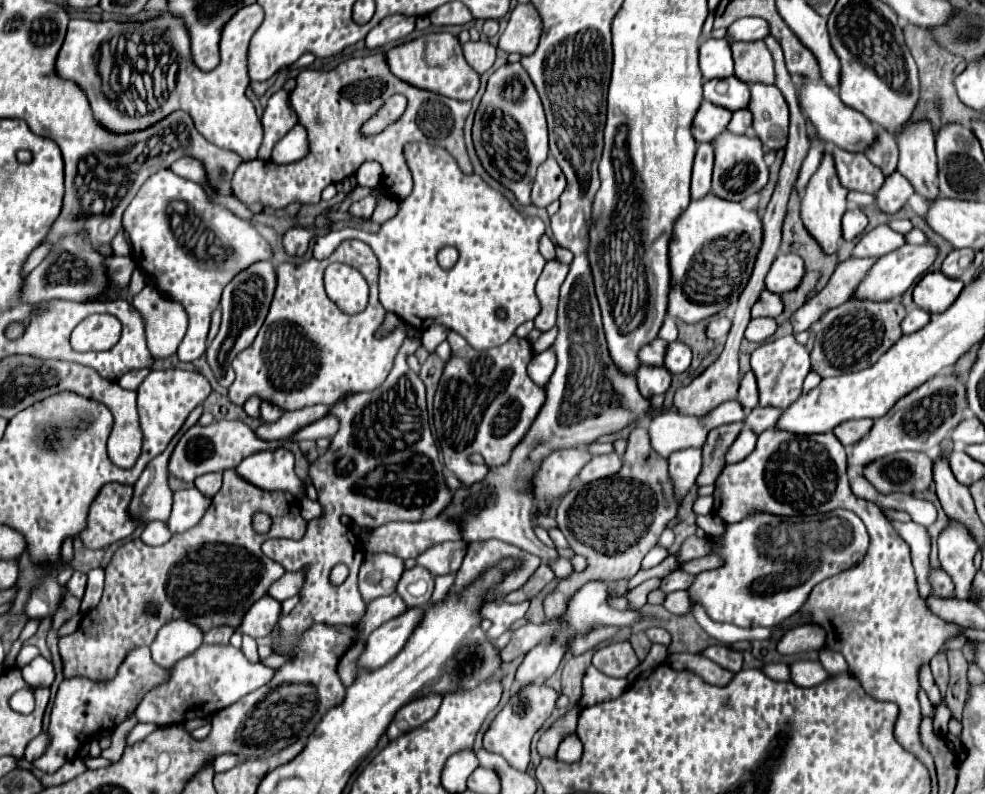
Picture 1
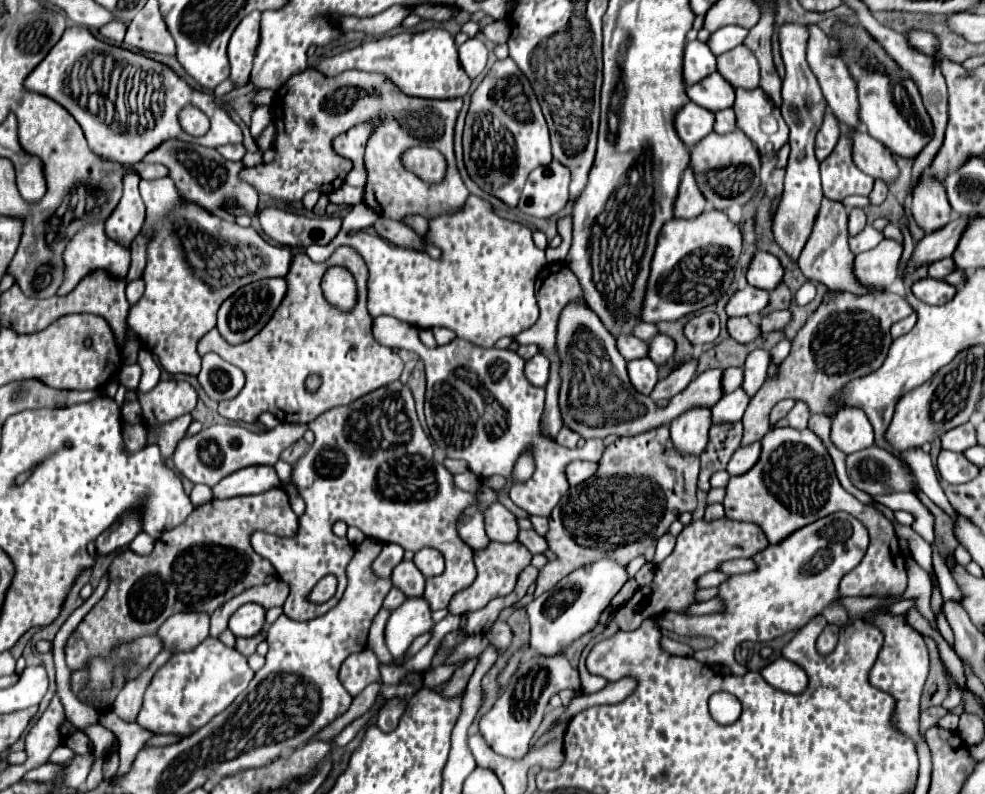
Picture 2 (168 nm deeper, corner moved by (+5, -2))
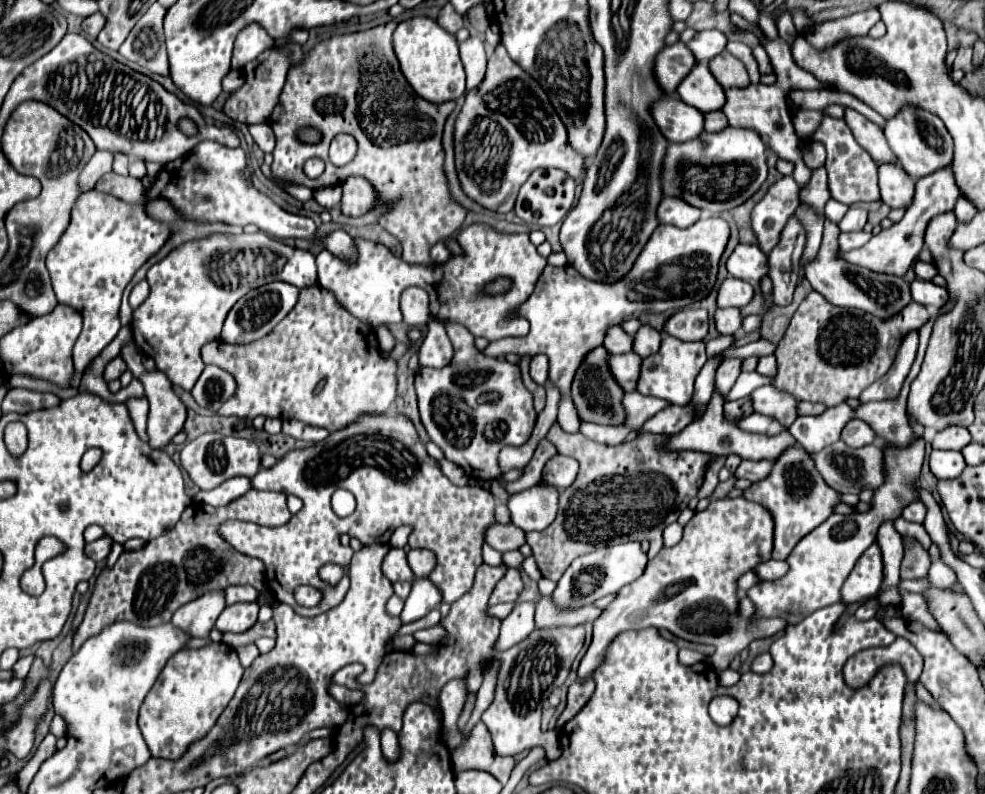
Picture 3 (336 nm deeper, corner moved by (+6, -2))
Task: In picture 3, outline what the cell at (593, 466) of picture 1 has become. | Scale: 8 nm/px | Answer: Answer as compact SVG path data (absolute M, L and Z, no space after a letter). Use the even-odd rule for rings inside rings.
M555 454L551 460L547 460L543 468L543 482L565 490L577 478L577 470L579 470L577 460L563 454Z

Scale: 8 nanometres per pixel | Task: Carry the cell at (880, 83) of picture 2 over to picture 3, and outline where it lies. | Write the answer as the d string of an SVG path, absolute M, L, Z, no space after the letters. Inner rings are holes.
M905 108L899 116L887 120L885 138L899 158L903 170L915 180L937 172L937 168L947 168L953 162L953 140L945 124L935 114L929 114L921 108Z

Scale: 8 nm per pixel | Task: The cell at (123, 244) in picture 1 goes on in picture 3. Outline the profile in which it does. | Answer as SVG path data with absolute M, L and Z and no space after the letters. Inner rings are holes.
M117 152L115 160L113 160L113 172L121 174L121 176L127 176L127 166L129 166L129 156Z

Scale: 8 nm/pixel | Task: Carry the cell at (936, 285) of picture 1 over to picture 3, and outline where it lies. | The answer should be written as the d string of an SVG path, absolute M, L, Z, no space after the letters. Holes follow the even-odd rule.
M913 280L911 282L911 294L913 294L913 300L917 304L935 306L935 308L945 306L945 302L949 300L949 294L947 294L945 288L935 286L933 282L923 282L923 280Z

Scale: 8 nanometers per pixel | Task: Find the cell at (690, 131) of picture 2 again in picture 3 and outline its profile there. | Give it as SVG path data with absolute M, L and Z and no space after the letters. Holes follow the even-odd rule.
M661 96L651 104L651 116L669 142L695 140L703 132L703 112L675 96Z

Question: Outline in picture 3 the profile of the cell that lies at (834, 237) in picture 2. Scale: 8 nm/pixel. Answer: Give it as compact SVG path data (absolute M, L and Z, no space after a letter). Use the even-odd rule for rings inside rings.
M825 220L821 250L819 250L817 258L813 262L809 262L805 268L805 278L811 282L813 290L819 292L829 304L839 306L839 308L863 310L867 314L877 316L879 320L889 320L889 318L897 316L897 312L901 312L911 302L909 284L899 276L877 274L877 272L865 270L861 266L855 266L855 264L849 264L849 262L837 258L837 250L839 250L837 236L839 236L839 226L833 224L831 220Z

